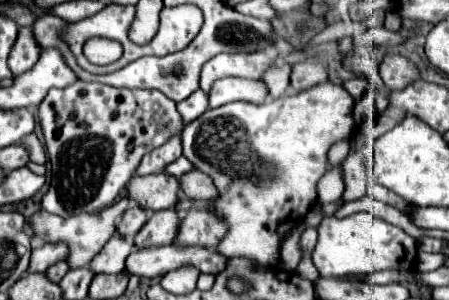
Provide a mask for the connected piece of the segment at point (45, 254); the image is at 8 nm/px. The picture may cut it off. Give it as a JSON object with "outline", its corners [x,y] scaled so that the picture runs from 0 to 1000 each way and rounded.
{"outline":[[[107,810],[107,817],[94,817],[85,830],[71,837],[71,857],[67,857],[67,903],[85,903],[85,910],[98,910],[111,883],[120,883],[125,870],[134,863],[147,863],[156,843],[151,817],[147,810]]]}

